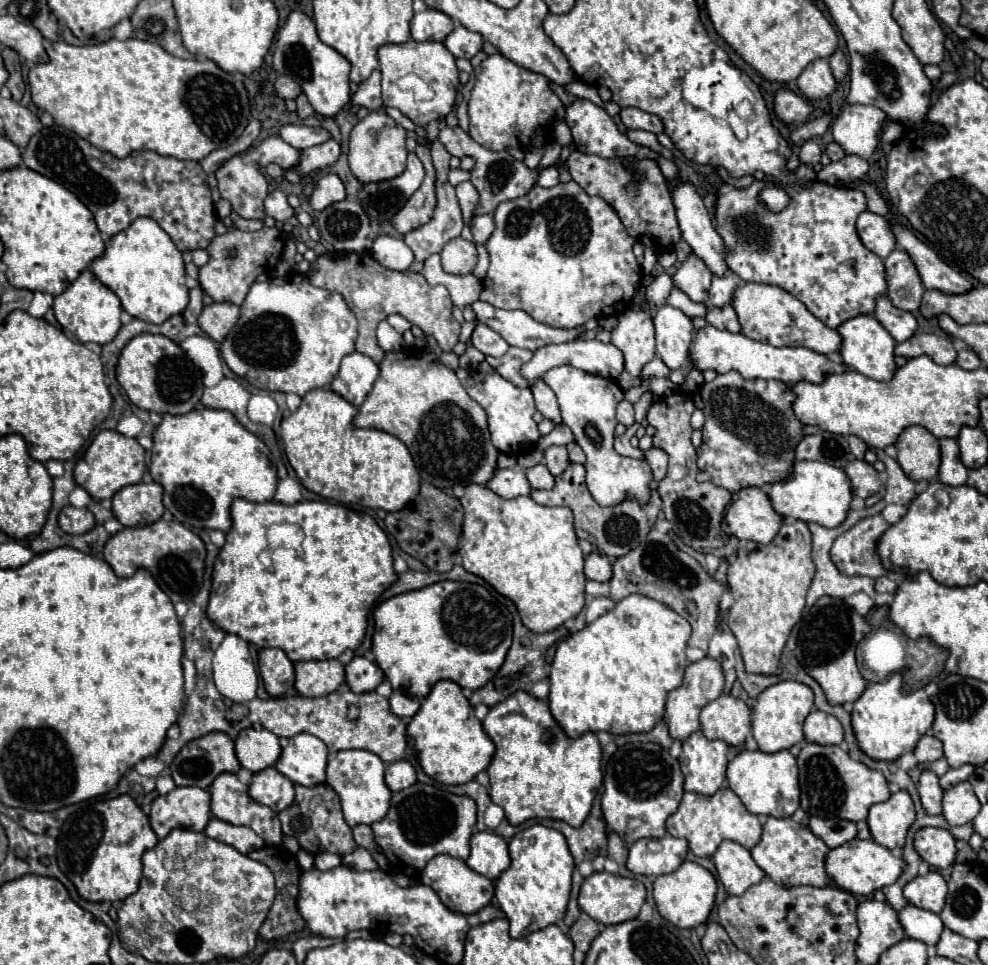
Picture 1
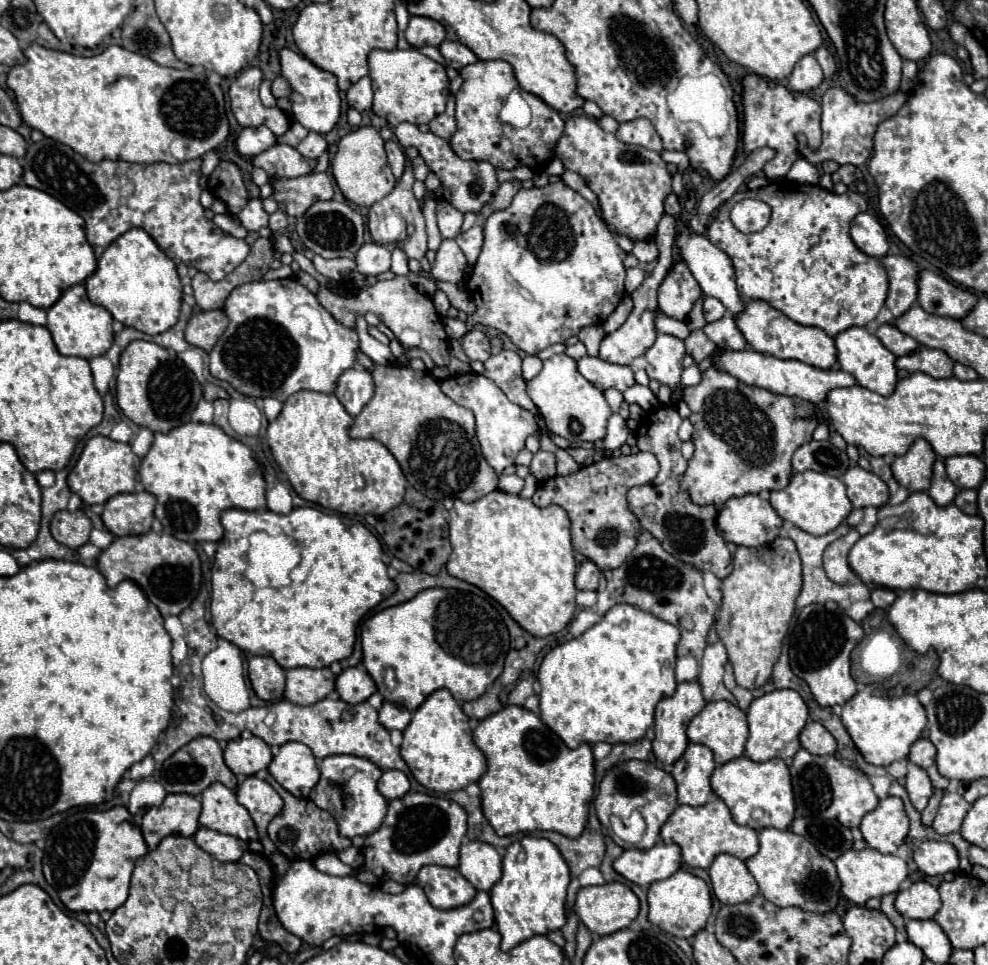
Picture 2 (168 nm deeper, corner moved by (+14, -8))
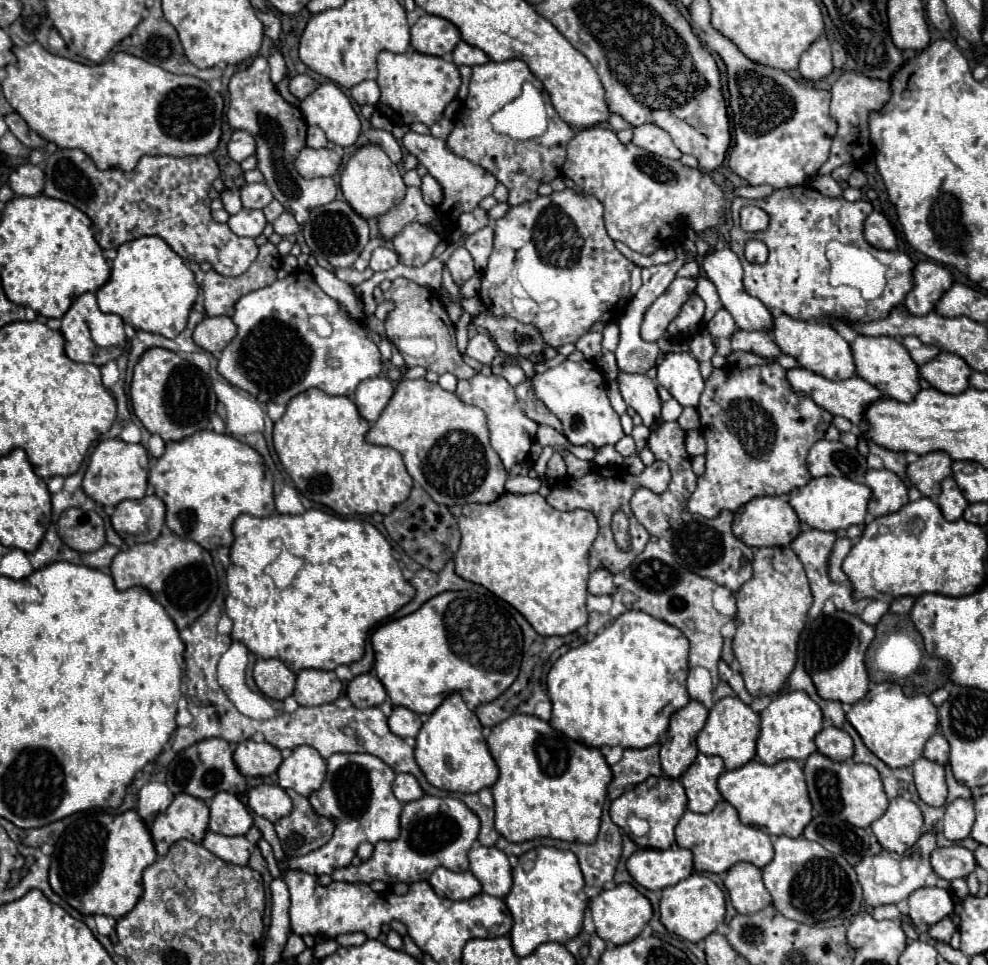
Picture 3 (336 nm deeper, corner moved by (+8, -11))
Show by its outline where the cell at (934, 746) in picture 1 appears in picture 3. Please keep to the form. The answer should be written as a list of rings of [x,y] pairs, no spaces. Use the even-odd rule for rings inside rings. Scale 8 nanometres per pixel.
[[[933,734],[927,744],[925,744],[925,750],[923,750],[923,756],[931,762],[937,762],[937,764],[947,764],[949,760],[949,744],[947,740],[941,736],[941,734]]]

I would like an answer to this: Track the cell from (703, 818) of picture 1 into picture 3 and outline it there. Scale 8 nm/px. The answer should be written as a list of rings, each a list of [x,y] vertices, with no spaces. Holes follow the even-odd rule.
[[[725,800],[717,802],[717,806],[707,814],[685,810],[679,824],[675,826],[675,840],[681,848],[693,852],[693,864],[697,872],[723,874],[729,866],[737,862],[751,862],[757,868],[763,868],[773,858],[773,846],[769,836],[761,828],[741,824],[737,810]]]

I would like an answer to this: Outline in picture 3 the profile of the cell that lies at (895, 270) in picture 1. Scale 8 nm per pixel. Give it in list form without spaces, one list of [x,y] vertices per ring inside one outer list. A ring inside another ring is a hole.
[[[919,262],[913,268],[913,288],[905,296],[905,306],[913,316],[929,314],[939,296],[953,284],[947,268],[935,262]]]

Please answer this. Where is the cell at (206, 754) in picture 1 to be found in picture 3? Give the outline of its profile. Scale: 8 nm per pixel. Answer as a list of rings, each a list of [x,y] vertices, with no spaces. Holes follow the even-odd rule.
[[[211,738],[201,740],[185,750],[181,750],[167,768],[167,786],[173,794],[191,794],[199,800],[209,800],[217,792],[231,792],[235,796],[243,796],[247,792],[247,780],[239,774],[237,766],[233,764],[233,752],[225,740]]]

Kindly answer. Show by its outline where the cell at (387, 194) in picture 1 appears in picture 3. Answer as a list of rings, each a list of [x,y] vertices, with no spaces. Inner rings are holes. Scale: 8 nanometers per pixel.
[[[371,128],[367,130],[364,135],[369,142],[379,144],[379,146],[387,152],[387,156],[391,158],[393,164],[399,164],[399,162],[401,162],[401,158],[403,158],[403,154],[401,154],[401,146],[399,146],[399,142],[395,140],[395,136],[393,136],[391,132]]]

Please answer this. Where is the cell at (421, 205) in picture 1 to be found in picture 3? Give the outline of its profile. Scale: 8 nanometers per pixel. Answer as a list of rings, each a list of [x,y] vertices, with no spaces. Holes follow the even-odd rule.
[[[413,186],[407,188],[405,198],[397,206],[393,206],[383,216],[379,216],[377,228],[385,240],[393,240],[411,222],[419,222],[435,228],[437,232],[445,232],[441,220],[437,218],[437,212],[423,202],[421,190]]]

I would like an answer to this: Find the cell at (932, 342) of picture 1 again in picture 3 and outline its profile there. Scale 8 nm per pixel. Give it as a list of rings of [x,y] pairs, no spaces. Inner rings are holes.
[[[939,352],[933,360],[919,366],[919,376],[941,392],[959,394],[969,386],[971,368],[961,356],[951,352]]]

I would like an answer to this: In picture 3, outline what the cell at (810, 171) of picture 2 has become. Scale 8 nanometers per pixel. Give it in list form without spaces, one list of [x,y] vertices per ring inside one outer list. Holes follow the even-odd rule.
[[[813,176],[811,180],[809,180],[809,184],[815,188],[815,190],[819,190],[819,192],[823,192],[825,196],[841,196],[841,186],[831,178],[831,176]]]

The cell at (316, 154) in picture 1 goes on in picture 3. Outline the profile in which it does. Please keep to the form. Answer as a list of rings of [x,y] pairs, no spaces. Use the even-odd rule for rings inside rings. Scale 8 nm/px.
[[[311,126],[307,130],[307,146],[309,148],[325,148],[327,144],[329,144],[329,140],[327,140],[327,136],[325,136],[325,132],[321,128]]]

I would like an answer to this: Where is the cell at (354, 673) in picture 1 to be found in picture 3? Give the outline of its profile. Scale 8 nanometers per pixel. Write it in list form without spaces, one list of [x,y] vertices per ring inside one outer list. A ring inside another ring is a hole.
[[[359,674],[349,682],[347,698],[357,708],[371,708],[383,704],[387,692],[375,674]]]

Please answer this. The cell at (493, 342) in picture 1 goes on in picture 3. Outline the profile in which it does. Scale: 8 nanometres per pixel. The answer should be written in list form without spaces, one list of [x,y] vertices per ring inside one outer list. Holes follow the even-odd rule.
[[[475,334],[475,336],[469,340],[467,356],[475,358],[477,362],[489,366],[489,364],[493,362],[495,354],[497,354],[497,344],[491,340],[489,334]]]

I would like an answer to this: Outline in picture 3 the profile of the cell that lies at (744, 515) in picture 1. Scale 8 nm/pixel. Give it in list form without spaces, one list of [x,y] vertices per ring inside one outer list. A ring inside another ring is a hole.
[[[759,496],[743,506],[739,516],[733,522],[733,534],[747,546],[789,546],[791,540],[799,534],[799,518],[789,502],[781,496]]]

